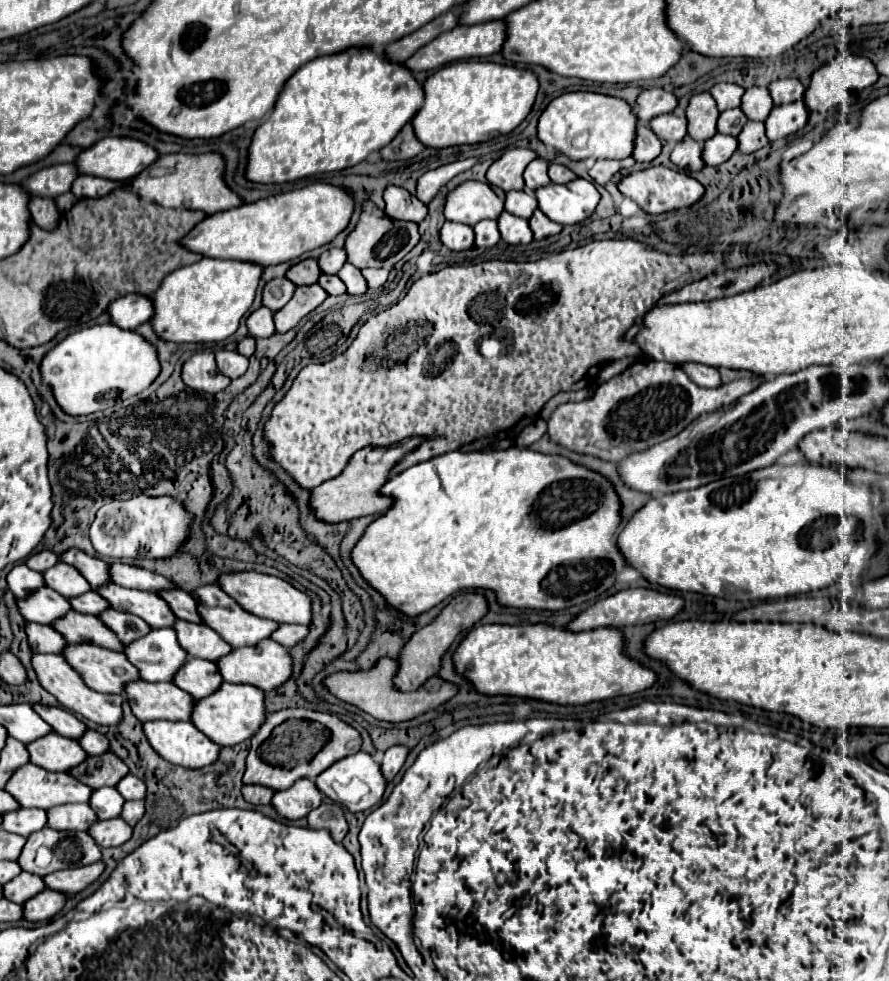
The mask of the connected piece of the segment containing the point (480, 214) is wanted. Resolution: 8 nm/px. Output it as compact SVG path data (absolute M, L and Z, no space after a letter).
M468 180L448 194L444 216L450 222L462 222L468 226L478 224L484 218L498 220L504 212L504 200L496 196L488 182Z

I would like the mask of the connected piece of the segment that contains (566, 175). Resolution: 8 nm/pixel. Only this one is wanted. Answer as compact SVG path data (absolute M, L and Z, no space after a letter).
M550 164L548 174L550 174L550 180L556 182L556 184L566 184L566 182L570 182L570 180L576 178L576 174L570 168L560 166L560 164Z

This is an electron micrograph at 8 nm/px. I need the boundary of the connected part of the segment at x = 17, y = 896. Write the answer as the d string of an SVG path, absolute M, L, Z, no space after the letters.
M22 872L20 876L16 876L8 884L4 884L4 898L12 900L16 904L24 904L26 900L30 900L32 896L36 896L42 890L44 890L44 878Z

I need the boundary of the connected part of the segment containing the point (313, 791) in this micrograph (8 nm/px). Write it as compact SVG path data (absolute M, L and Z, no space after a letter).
M298 780L298 784L292 784L288 790L276 792L272 798L272 806L278 810L280 816L288 820L298 820L308 816L310 810L320 806L322 794L318 792L316 784L312 780Z

